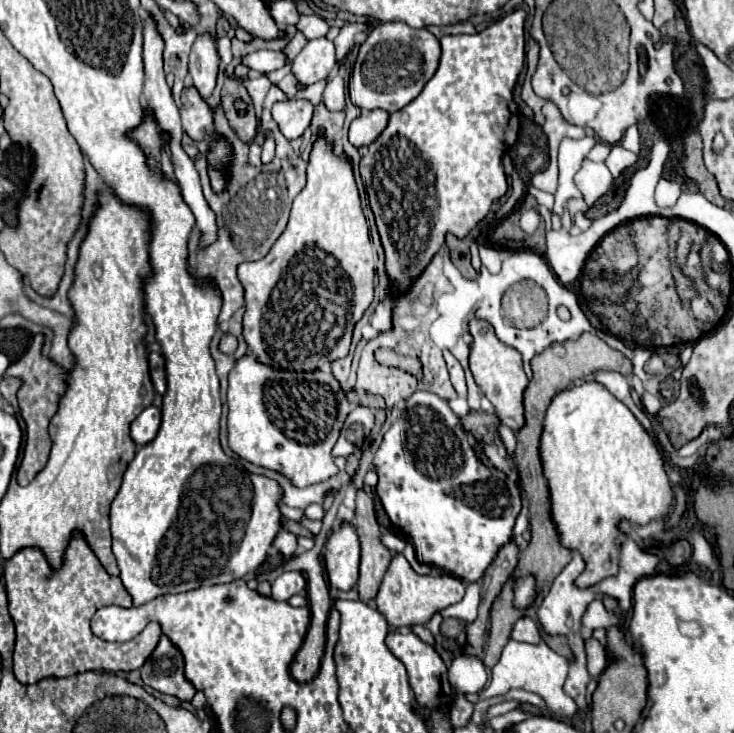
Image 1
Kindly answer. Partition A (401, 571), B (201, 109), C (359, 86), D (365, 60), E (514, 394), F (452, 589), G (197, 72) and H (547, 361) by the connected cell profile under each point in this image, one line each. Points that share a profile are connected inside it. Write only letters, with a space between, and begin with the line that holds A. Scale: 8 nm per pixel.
A F
B
C D
E
G
H

